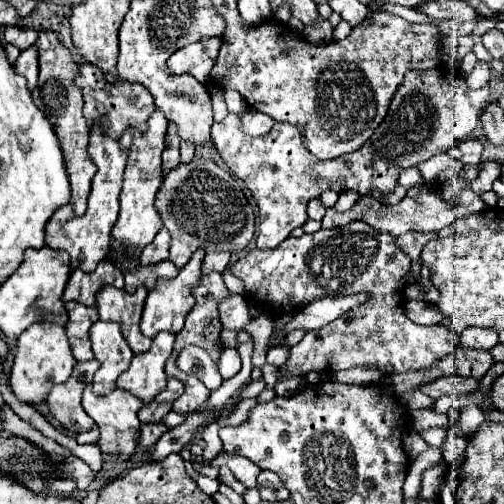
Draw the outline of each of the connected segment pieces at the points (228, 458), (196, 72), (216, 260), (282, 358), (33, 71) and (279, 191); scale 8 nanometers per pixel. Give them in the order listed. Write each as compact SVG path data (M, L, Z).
M222 451L222 453L214 459L214 465L220 465L220 467L226 465L240 483L244 483L246 487L256 487L256 477L258 477L260 469L258 469L254 463L250 463L248 459L236 457L236 455L228 455L228 453Z
M202 39L198 43L192 43L168 59L168 69L174 75L194 75L200 83L206 83L210 79L210 71L218 59L218 49L222 45L222 39Z
M218 251L218 253L206 253L204 257L204 265L202 265L202 271L208 273L208 271L218 271L222 273L230 263L230 253L226 251Z
M272 347L272 349L268 349L268 363L270 365L274 365L274 367L282 367L284 363L286 363L286 359L288 359L288 349L284 349L284 347Z
M34 45L20 53L18 61L14 63L14 71L18 75L26 77L29 91L36 87L36 81L38 81L38 51L34 49Z
M442 65L428 71L408 71L404 83L392 97L388 115L378 125L374 135L362 149L346 153L338 159L314 159L302 143L300 129L290 123L276 123L264 137L250 137L242 133L242 121L234 113L212 125L212 141L228 169L232 169L232 173L248 185L254 201L258 203L260 227L256 245L264 251L278 247L290 237L292 229L302 227L308 221L308 201L326 189L352 189L360 195L368 195L374 185L382 193L390 193L396 187L396 179L402 169L414 167L458 143L477 140L477 135L483 133L480 115L488 103L490 87L474 91L466 85L462 73Z

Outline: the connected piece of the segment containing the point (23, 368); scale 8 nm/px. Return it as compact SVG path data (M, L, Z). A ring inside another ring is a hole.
M48 321L34 323L18 337L14 365L12 365L12 373L10 373L10 387L20 403L38 405L46 399L52 385L64 383L70 377L74 365L76 365L76 359L72 355L70 343L66 339L64 327L58 323L56 325L48 323Z

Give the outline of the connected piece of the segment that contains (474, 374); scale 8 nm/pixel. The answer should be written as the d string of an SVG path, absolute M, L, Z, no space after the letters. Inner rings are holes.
M454 347L454 355L458 359L458 373L472 379L482 379L486 371L494 365L494 359L488 351L472 349L472 347Z

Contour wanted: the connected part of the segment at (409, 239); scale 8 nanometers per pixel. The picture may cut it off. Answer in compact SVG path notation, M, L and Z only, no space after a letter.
M406 233L406 235L401 235L397 238L396 245L402 251L406 251L406 255L410 255L412 263L416 263L416 261L420 261L422 247L430 239L436 239L436 233Z

